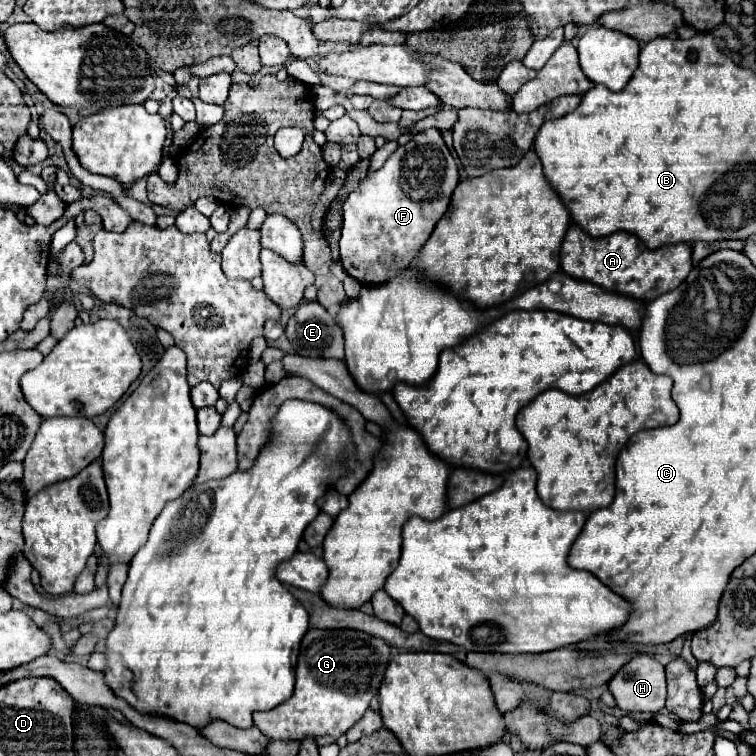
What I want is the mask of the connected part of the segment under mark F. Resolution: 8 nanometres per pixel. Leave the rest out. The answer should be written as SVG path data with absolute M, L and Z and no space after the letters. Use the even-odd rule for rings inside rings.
M425 129L417 133L409 143L399 145L397 151L385 161L385 165L379 171L369 173L343 203L343 227L339 241L343 269L367 287L387 283L391 279L391 265L397 263L397 269L407 267L417 251L425 245L435 223L445 215L457 183L457 165L441 137L441 131Z

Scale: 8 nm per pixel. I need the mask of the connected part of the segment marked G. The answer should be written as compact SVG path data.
M309 629L301 641L293 697L275 709L255 711L255 725L269 739L299 741L305 737L345 735L363 717L371 699L377 695L391 653L393 649L383 639L363 631Z

